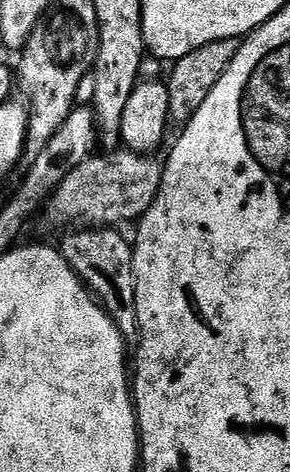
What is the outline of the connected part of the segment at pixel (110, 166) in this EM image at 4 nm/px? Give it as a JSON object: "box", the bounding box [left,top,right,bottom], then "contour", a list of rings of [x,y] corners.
{"box":[45,150,163,226],"contour":[[[114,150],[109,154],[95,154],[86,160],[76,170],[72,170],[72,174],[68,174],[68,178],[64,178],[64,182],[58,184],[58,189],[54,191],[48,203],[45,205],[45,215],[50,215],[58,224],[74,224],[70,226],[78,226],[83,220],[86,226],[122,226],[118,224],[126,224],[141,220],[152,202],[158,196],[158,191],[162,185],[163,161],[153,160],[155,157],[150,154],[140,152],[131,152],[129,150]]]}

